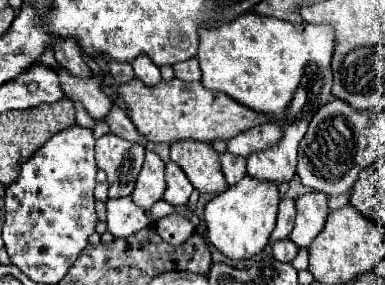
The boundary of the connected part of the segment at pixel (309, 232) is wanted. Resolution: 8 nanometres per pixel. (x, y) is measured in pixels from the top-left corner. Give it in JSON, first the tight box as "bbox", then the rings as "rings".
{"bbox":[290,191,328,247],"rings":[[[320,191],[304,193],[296,199],[296,221],[290,239],[298,247],[308,247],[322,231],[328,217],[328,195]]]}

